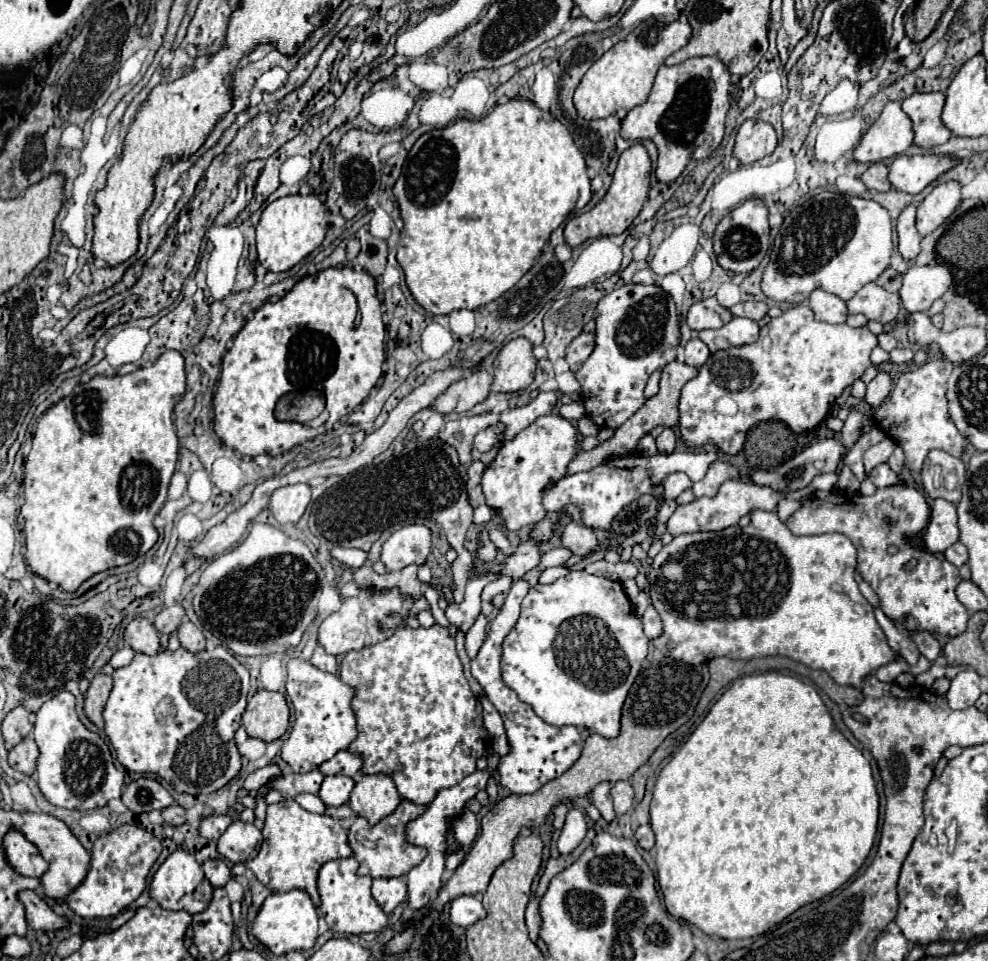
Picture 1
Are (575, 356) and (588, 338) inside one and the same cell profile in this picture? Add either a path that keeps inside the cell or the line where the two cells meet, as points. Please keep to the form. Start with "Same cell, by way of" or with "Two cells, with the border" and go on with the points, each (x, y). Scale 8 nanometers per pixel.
Same cell, by way of (579, 357), (578, 345)

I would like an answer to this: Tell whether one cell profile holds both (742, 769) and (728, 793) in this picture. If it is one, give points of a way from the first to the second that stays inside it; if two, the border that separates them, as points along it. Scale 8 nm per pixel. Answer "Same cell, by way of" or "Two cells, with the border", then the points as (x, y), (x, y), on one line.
Same cell, by way of (732, 771), (730, 791)

